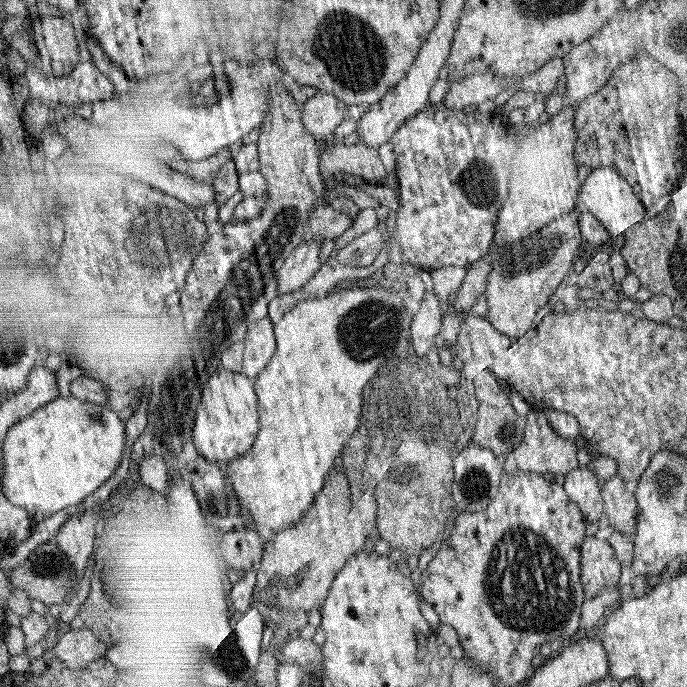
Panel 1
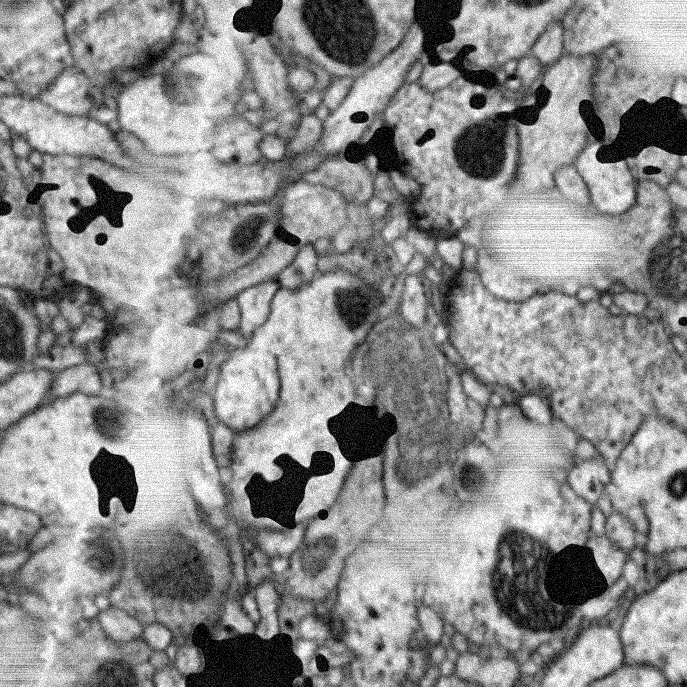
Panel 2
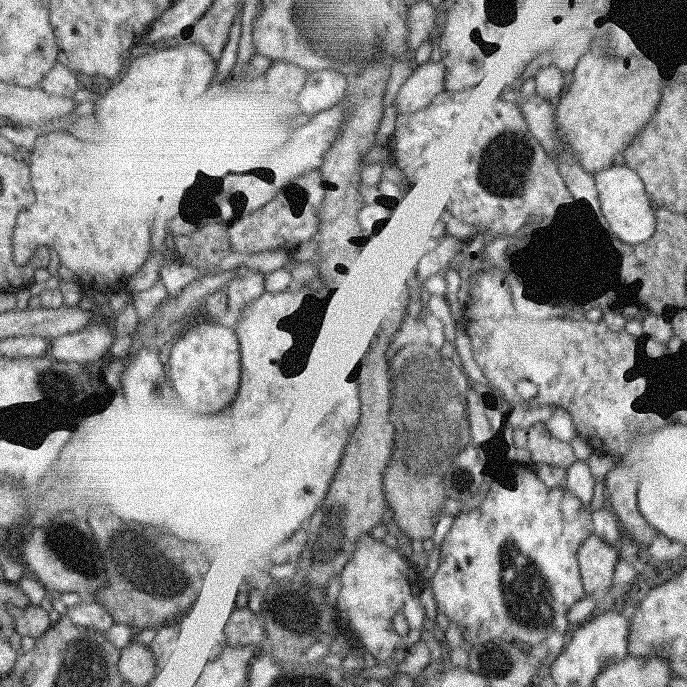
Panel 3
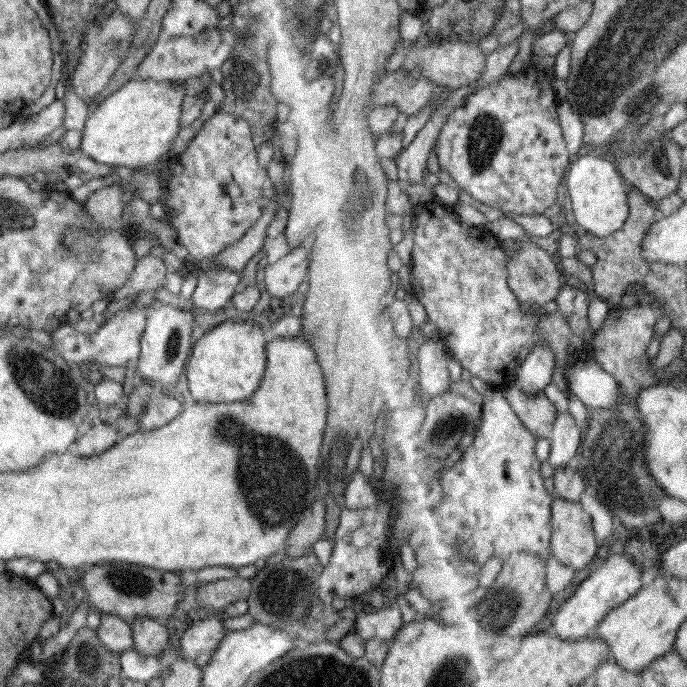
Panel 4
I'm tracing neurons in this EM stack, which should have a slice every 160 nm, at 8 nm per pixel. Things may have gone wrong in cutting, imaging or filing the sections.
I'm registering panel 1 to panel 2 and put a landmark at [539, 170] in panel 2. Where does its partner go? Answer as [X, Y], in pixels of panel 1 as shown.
[539, 197]

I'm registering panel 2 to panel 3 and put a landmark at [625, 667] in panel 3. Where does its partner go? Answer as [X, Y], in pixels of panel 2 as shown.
[631, 656]

